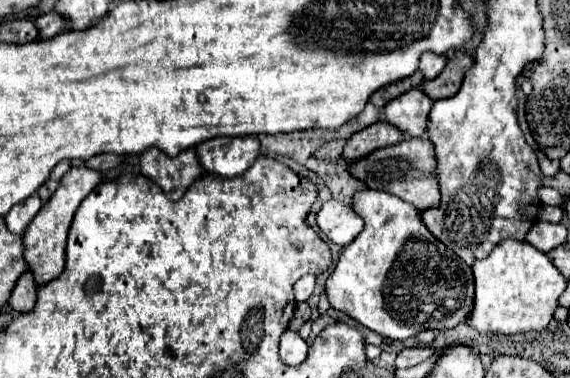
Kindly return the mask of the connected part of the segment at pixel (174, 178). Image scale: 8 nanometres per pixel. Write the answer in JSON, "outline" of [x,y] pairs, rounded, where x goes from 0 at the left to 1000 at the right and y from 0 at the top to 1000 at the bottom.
{"outline":[[[258,394],[244,421],[247,458],[275,484],[300,532],[314,532],[328,495],[353,463],[342,394],[314,405],[314,415],[293,415],[279,394]]]}

